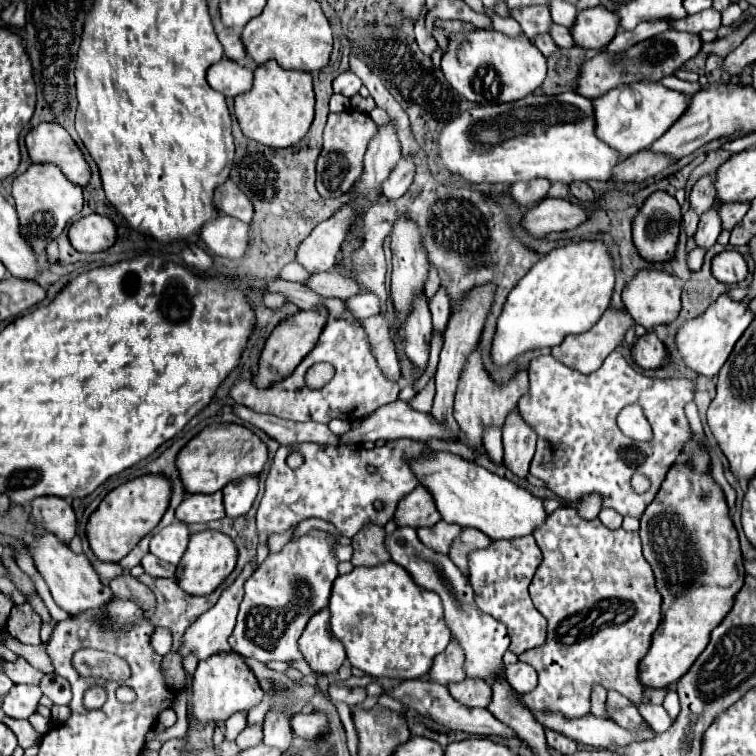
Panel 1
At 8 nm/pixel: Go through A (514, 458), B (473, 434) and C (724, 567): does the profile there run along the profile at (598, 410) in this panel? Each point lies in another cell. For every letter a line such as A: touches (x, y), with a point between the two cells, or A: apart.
A: touches (535, 433)
B: touches (527, 388)
C: touches (659, 488)

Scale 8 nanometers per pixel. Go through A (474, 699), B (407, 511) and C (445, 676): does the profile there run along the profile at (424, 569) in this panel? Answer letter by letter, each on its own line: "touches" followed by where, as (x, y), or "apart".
A: touches (477, 678)
B: touches (407, 525)
C: touches (462, 656)

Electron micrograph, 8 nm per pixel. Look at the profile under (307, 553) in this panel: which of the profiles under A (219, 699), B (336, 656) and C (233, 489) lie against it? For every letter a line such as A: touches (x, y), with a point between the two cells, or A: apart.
A: touches (239, 653)
B: touches (304, 629)
C: apart

